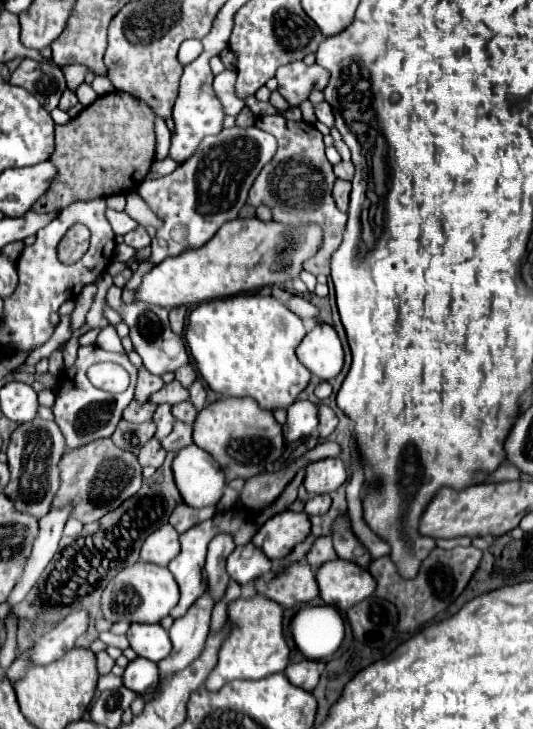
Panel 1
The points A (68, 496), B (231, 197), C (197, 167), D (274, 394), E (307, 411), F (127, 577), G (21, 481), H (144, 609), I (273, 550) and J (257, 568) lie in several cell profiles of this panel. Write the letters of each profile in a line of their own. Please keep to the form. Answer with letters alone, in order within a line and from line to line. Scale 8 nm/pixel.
A
B C
D
E
F H
G
I
J

